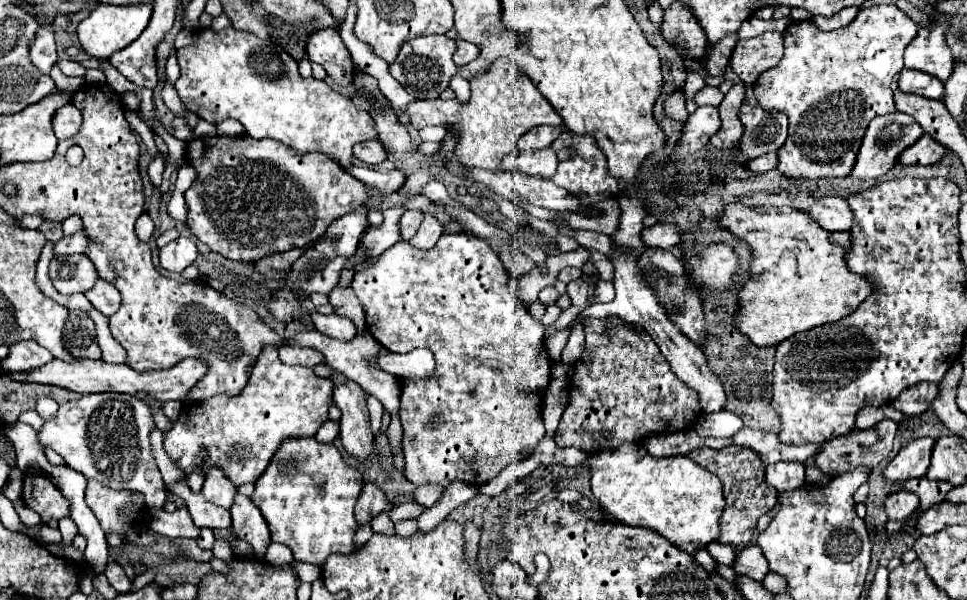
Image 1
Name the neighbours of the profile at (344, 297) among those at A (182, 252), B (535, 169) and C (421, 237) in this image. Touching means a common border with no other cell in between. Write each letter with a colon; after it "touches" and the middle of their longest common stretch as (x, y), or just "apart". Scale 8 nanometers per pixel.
A: apart
B: apart
C: apart

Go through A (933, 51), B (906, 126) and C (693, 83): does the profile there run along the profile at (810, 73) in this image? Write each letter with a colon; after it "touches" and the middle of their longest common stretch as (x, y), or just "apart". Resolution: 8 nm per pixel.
A: touches (906, 47)
B: touches (864, 135)
C: apart

